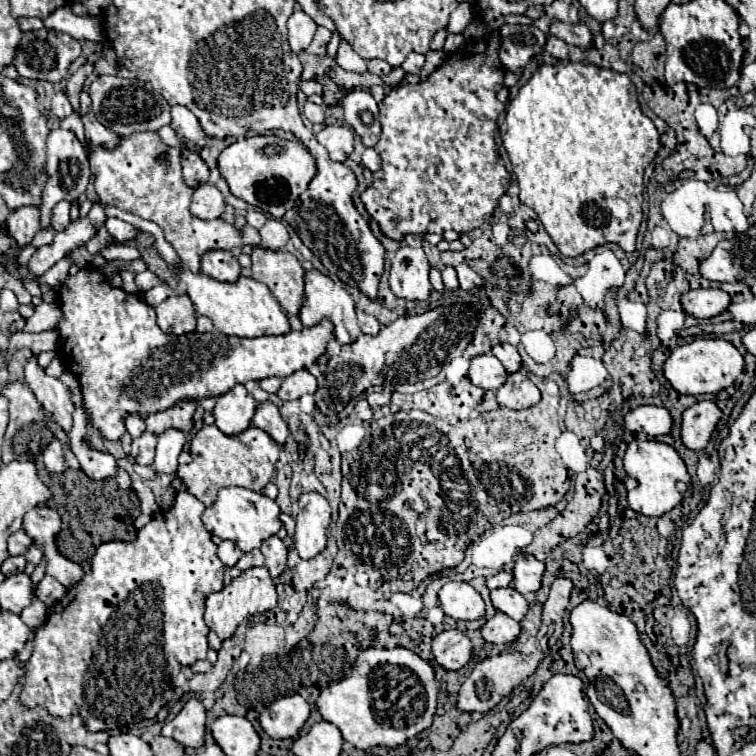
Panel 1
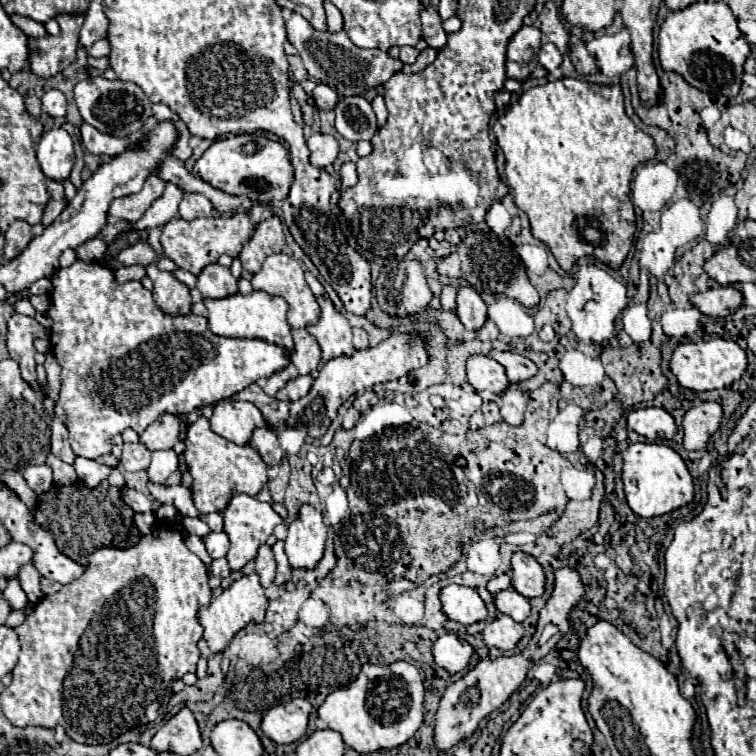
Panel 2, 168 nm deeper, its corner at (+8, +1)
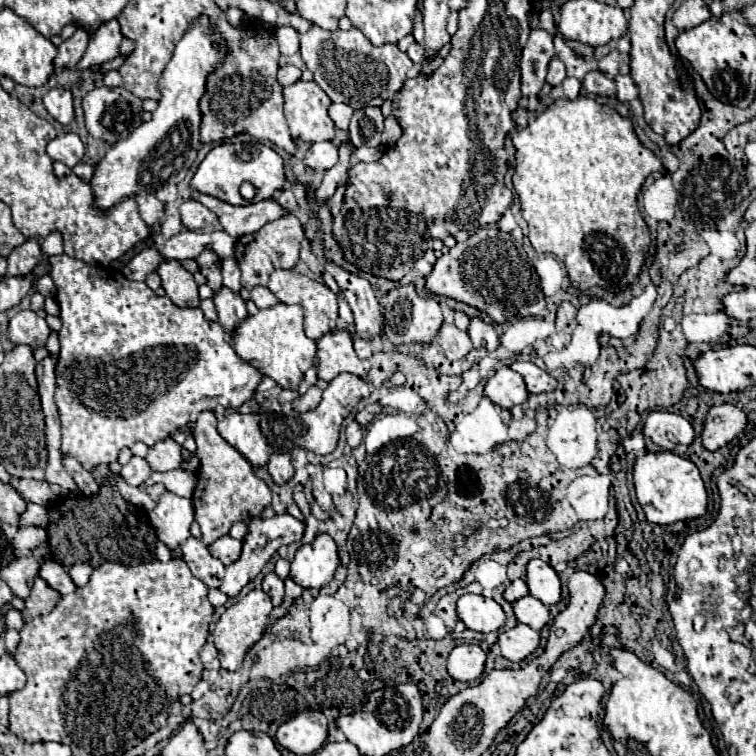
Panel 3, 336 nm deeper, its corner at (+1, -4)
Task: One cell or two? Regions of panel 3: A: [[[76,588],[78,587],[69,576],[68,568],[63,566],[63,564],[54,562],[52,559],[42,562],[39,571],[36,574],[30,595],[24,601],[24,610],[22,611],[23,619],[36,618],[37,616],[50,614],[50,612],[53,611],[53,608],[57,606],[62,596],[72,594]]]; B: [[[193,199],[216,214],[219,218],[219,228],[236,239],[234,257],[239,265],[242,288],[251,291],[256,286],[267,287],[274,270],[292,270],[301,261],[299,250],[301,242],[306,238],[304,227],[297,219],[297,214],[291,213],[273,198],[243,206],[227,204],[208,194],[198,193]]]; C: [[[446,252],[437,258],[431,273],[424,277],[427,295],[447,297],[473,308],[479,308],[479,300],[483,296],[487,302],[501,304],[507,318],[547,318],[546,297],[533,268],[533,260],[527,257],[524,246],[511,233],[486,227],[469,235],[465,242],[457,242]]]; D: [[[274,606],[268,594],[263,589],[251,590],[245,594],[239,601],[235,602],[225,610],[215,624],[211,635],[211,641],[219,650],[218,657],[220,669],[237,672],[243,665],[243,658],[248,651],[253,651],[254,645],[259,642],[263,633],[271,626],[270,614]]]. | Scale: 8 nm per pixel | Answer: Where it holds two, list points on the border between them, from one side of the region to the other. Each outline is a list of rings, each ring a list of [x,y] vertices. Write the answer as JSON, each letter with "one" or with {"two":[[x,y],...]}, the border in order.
{"A":{"two":[[37,573],[50,585],[62,595]]},"B":{"two":[[292,213],[268,221],[257,231],[242,235],[236,239]]},"C":"one","D":"one"}

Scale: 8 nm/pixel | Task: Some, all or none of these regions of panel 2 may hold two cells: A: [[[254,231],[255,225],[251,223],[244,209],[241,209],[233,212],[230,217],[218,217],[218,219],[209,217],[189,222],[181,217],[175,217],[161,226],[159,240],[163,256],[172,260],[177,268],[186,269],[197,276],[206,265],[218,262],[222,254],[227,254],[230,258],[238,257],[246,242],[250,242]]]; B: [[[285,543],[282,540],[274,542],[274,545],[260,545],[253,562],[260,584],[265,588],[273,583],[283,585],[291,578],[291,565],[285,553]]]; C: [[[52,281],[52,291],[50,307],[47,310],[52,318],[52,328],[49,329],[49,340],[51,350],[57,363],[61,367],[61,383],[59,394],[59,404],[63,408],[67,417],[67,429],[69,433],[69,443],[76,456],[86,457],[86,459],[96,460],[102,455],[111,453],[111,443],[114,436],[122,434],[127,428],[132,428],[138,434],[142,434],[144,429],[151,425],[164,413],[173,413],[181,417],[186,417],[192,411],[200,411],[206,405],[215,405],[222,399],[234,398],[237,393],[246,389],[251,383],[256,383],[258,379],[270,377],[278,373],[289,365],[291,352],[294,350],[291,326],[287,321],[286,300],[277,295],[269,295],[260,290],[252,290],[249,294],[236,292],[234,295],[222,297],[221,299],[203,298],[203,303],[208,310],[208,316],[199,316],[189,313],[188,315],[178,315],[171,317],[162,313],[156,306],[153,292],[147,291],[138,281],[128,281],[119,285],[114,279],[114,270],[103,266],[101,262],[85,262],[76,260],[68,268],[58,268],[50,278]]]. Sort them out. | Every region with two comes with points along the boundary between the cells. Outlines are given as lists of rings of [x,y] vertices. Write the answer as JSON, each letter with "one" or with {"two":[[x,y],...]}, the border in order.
{"A":"one","B":{"two":[[272,547],[271,550],[276,564],[274,582]]},"C":{"two":[[207,317],[207,327],[216,334],[262,338],[280,344],[290,352]]}}

